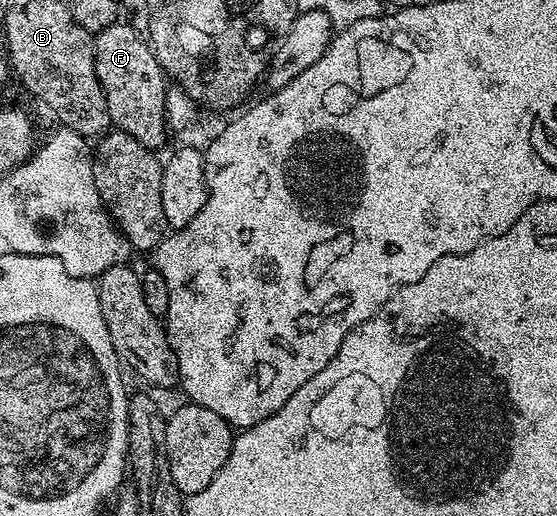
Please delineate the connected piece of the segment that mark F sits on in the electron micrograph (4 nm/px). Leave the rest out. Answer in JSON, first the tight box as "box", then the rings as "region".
{"box":[94,22,170,150],"region":[[[117,22],[95,33],[94,51],[96,73],[100,85],[104,87],[113,125],[119,131],[130,134],[130,138],[138,138],[142,146],[160,150],[170,133],[164,106],[166,73],[157,62],[149,41],[141,33],[135,32],[131,23]]]}

